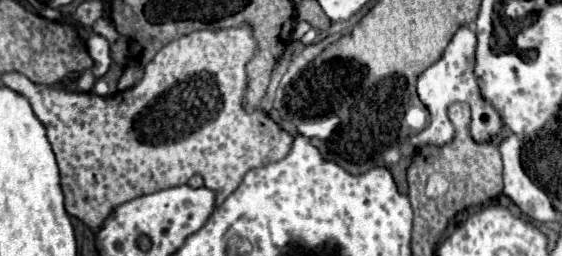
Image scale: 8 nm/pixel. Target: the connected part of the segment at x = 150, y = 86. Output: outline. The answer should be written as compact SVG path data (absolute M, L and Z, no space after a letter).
M250 24L222 30L198 30L164 46L146 66L144 78L136 86L116 92L110 98L70 90L68 84L78 80L80 72L70 72L62 78L60 86L32 84L28 102L36 118L44 124L48 142L56 154L66 212L96 232L108 214L120 204L144 194L186 184L194 174L200 174L204 184L216 190L216 202L220 204L238 188L248 170L282 160L292 148L292 136L262 108L248 112L244 106L244 94L248 88L246 64L256 52L258 40L254 38Z

